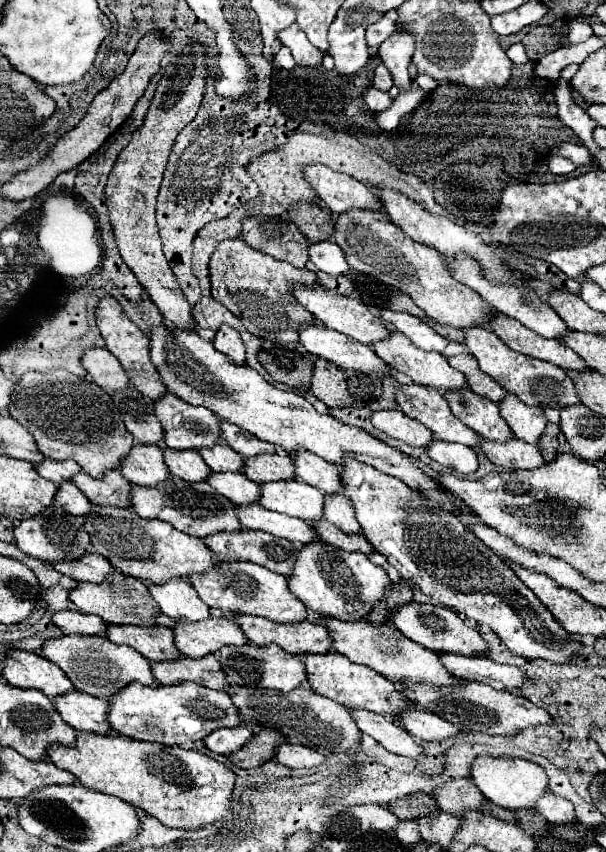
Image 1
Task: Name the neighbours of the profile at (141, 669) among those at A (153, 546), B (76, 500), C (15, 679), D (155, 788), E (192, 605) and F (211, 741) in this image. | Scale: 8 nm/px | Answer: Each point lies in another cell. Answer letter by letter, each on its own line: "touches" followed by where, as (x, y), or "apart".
A: apart
B: apart
C: touches (59, 668)
D: apart
E: apart
F: apart

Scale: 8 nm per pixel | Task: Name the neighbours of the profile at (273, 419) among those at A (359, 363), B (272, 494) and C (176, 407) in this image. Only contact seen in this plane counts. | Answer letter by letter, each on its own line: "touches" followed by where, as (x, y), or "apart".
A: apart
B: apart
C: touches (194, 405)

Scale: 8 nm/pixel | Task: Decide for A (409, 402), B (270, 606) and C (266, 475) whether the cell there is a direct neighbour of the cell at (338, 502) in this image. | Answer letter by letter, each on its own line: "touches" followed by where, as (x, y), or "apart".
A: apart
B: apart
C: apart

